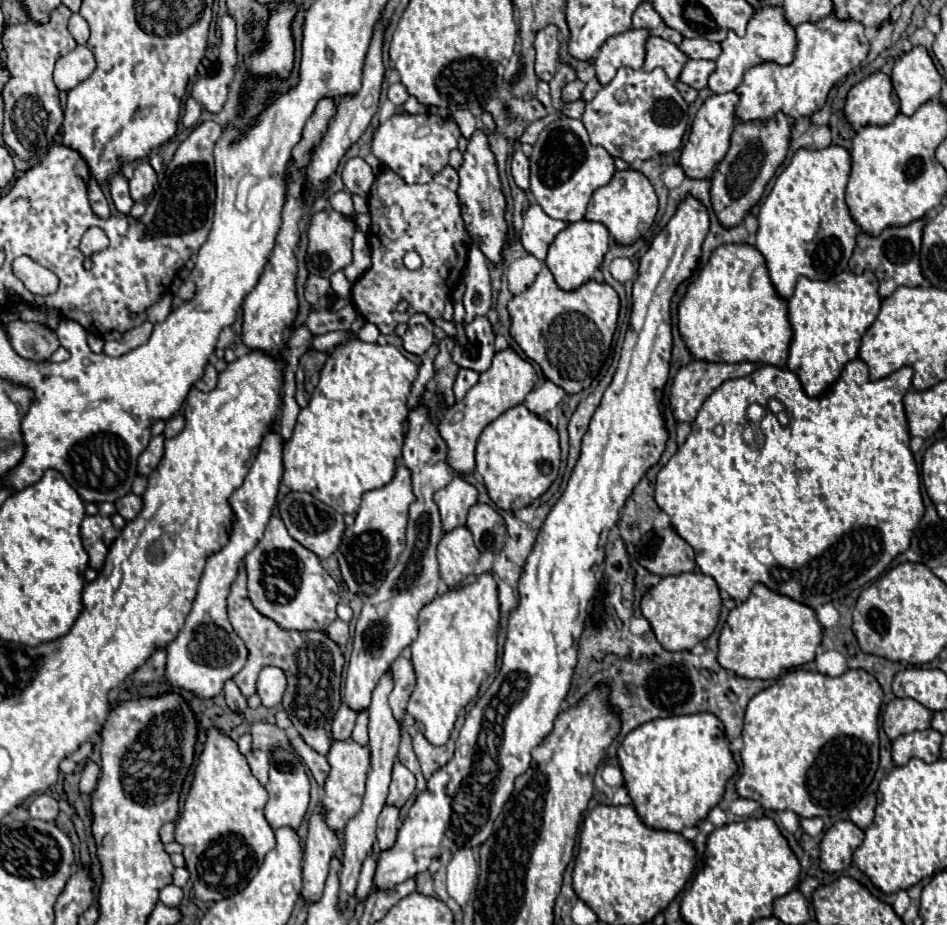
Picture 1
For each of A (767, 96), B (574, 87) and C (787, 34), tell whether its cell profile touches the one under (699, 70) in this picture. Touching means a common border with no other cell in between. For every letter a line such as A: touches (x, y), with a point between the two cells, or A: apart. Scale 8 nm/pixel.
A: apart
B: apart
C: touches (711, 73)

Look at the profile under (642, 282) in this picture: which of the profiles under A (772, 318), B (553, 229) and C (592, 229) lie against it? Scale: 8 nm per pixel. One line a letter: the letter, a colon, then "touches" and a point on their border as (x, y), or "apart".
A: touches (693, 275)
B: apart
C: apart

